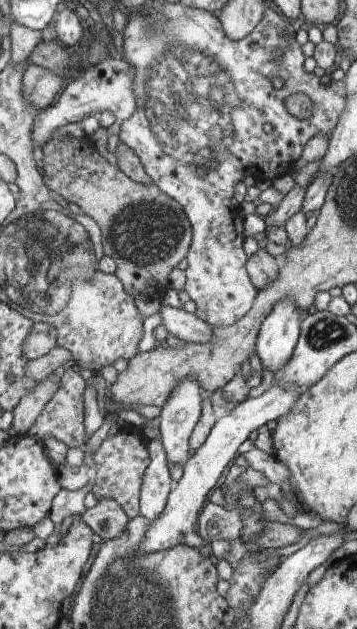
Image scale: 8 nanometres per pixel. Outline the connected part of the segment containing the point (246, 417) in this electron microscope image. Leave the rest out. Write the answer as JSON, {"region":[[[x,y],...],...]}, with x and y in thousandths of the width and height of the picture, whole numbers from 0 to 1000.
{"region":[[[762,612],[731,630],[678,638],[636,661],[605,669],[577,701],[518,736],[513,754],[487,769],[454,819],[437,828],[420,830],[395,863],[403,865],[403,873],[426,879],[490,871],[501,863],[538,863],[549,870],[580,866],[557,849],[555,833],[557,819],[577,803],[588,781],[594,776],[616,774],[633,749],[669,723],[672,707],[695,701],[700,688],[717,682],[731,684],[751,669],[773,669],[784,661],[801,661],[838,628],[835,617]]]}

